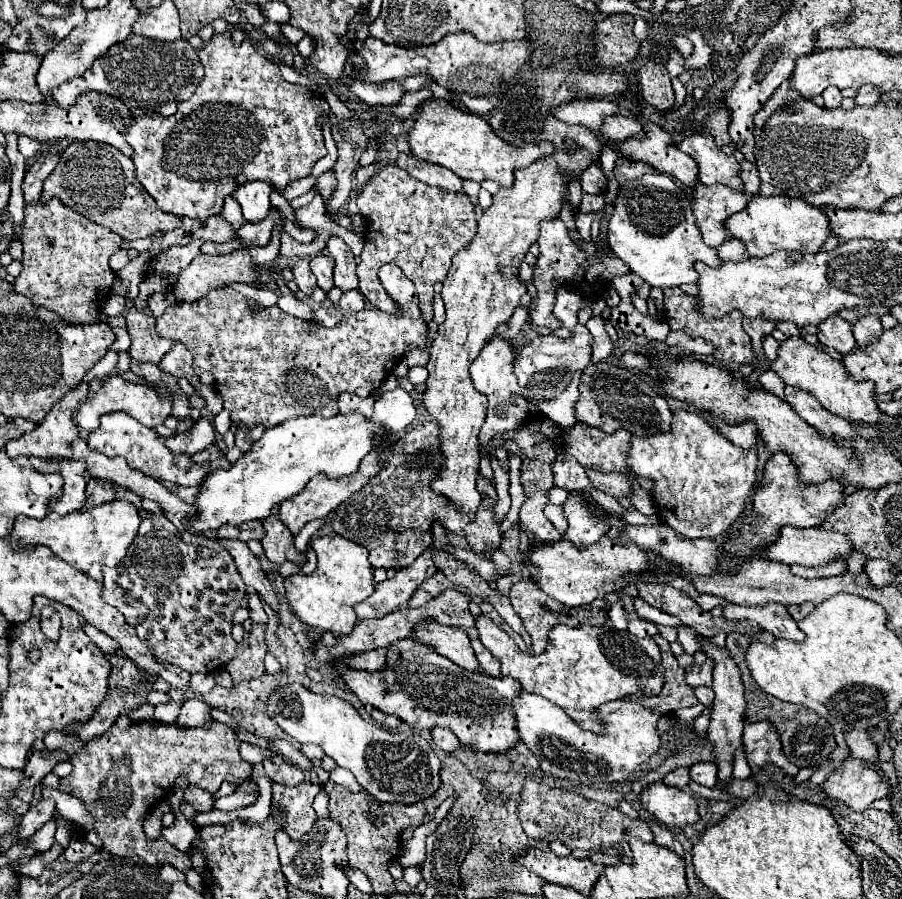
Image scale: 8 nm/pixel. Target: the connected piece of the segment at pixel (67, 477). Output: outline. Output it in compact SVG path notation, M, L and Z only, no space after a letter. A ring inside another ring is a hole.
M31 456L31 464L37 472L57 472L65 480L63 496L49 504L49 510L57 514L77 512L85 504L85 460L41 460Z

